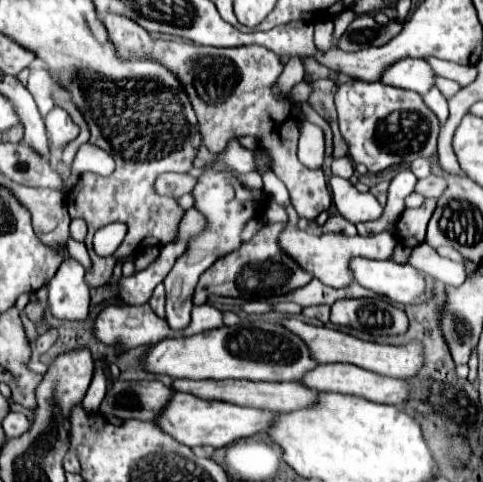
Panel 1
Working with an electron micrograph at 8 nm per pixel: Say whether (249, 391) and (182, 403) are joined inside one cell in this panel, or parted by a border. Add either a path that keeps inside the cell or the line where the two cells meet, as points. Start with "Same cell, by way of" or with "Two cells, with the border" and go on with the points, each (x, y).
Two cells, with the border (173, 391), (193, 394), (198, 398), (206, 400), (219, 400), (229, 402), (230, 404), (237, 404), (238, 406), (269, 410), (277, 413)

